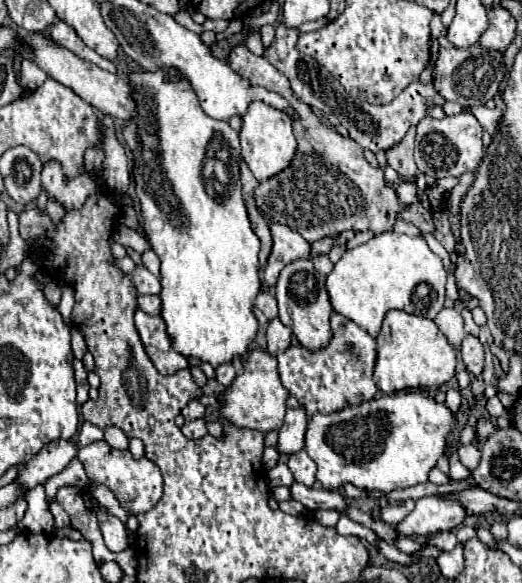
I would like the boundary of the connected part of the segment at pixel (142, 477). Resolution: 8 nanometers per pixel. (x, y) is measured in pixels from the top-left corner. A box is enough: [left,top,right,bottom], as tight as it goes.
[79,441,163,515]

